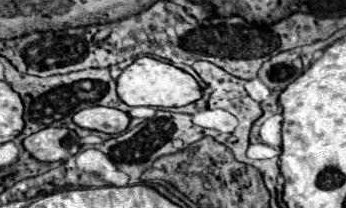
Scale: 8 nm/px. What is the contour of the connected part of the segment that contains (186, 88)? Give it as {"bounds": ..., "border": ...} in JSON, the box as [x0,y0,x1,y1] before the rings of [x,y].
{"bounds":[118,55,202,109],"border":[[[144,55],[138,57],[130,67],[126,67],[118,77],[118,97],[130,107],[152,105],[152,107],[172,109],[172,107],[184,107],[198,101],[202,97],[202,89],[190,73],[174,67],[172,63]]]}

